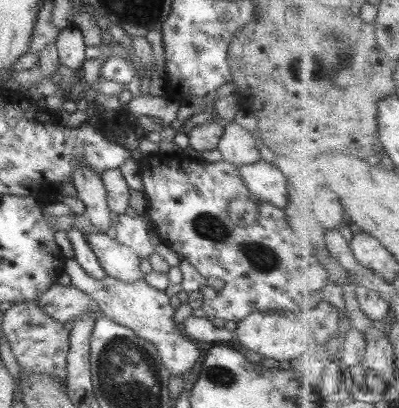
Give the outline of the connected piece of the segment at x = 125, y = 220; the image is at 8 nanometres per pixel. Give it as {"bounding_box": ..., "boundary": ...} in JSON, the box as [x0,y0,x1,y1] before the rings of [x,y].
{"bounding_box":[114,212,154,259],"boundary":[[[123,212],[116,216],[117,223],[114,226],[116,231],[114,240],[129,249],[140,259],[146,258],[154,252],[154,247],[148,241],[148,231],[152,229],[152,225],[144,222],[146,215],[134,215],[128,217]]]}

